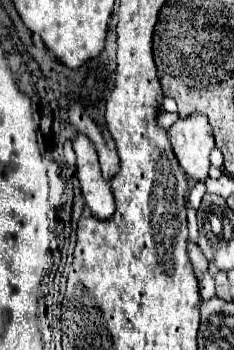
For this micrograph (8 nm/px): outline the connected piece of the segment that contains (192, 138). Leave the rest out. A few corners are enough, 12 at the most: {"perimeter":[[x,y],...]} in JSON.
{"perimeter":[[205,115],[177,119],[169,139],[181,169],[209,177],[215,135]]}

